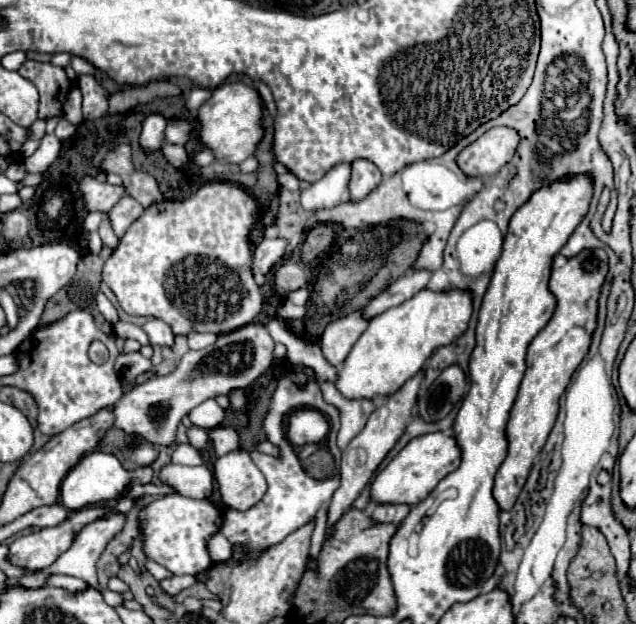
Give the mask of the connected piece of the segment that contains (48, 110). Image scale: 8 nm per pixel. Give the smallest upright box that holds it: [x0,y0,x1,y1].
[19,61,73,119]

